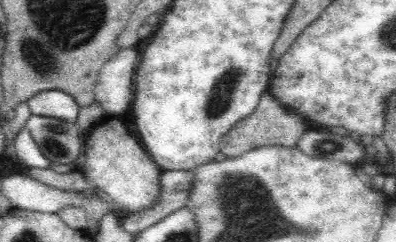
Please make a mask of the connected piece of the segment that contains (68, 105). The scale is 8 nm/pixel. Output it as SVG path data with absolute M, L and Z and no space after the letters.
M47 90L37 92L26 102L32 115L48 116L75 123L80 106L64 91Z

